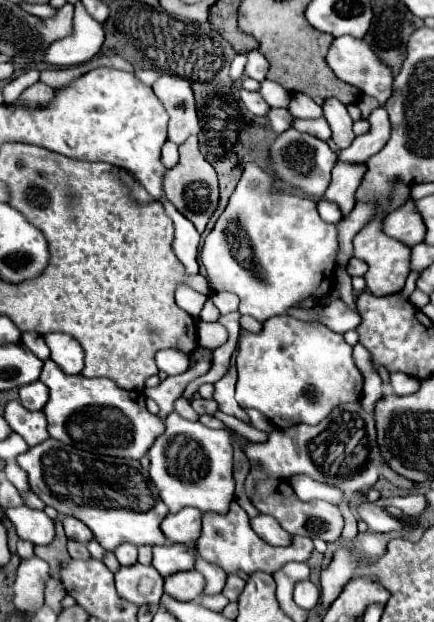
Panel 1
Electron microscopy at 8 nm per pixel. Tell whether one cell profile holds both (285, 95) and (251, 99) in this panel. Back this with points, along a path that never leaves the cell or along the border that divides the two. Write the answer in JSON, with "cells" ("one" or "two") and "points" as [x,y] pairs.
{"cells":"two","points":[[258,91],[263,95],[265,102],[268,102],[271,105],[272,109]]}

